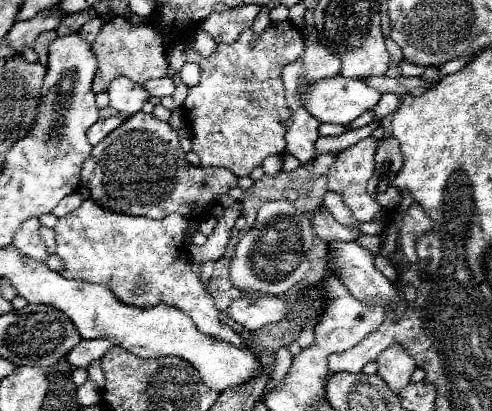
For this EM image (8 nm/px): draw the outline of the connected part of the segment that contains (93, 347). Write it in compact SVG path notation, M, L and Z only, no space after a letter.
M82 339L70 353L68 353L68 361L74 367L88 367L90 361L94 359L102 359L102 355L110 349L110 341L108 339Z

